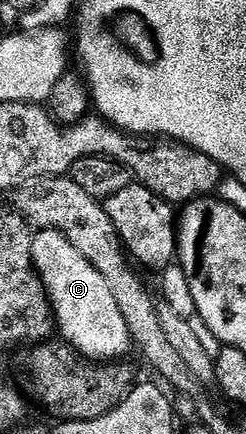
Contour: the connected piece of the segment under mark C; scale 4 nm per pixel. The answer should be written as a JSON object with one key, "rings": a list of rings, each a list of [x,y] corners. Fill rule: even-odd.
{"rings":[[[37,230],[32,237],[32,262],[44,283],[44,290],[48,292],[54,323],[63,342],[84,358],[97,361],[120,361],[127,356],[124,354],[128,350],[133,350],[134,342],[126,317],[122,317],[118,310],[118,301],[114,301],[106,277],[102,277],[102,273],[98,273],[98,269],[94,269],[94,265],[70,245],[66,236],[59,231]]]}

